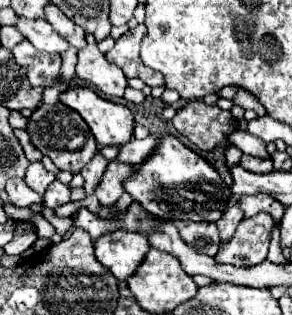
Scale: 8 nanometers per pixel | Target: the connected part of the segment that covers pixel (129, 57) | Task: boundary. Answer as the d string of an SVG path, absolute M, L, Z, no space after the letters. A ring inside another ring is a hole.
M138 25L136 29L130 29L128 33L124 33L112 51L106 53L110 63L116 63L122 73L126 77L140 77L146 85L156 87L156 85L164 85L164 75L144 67L142 59L140 59L140 41L146 35L146 27Z

